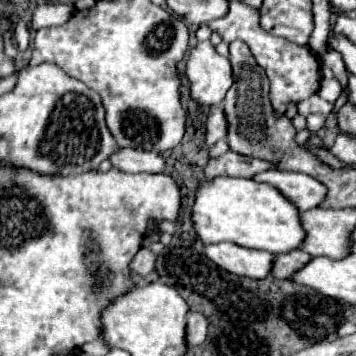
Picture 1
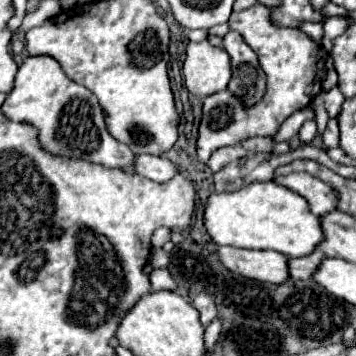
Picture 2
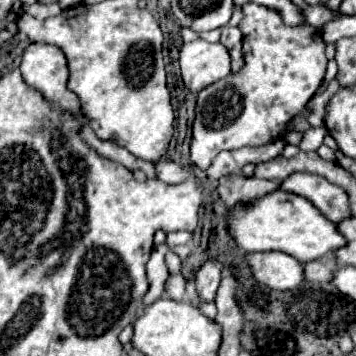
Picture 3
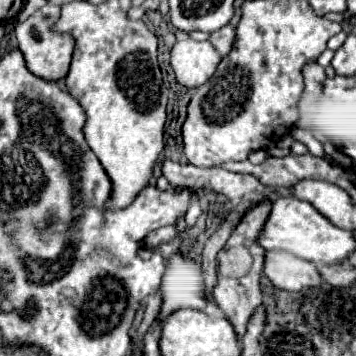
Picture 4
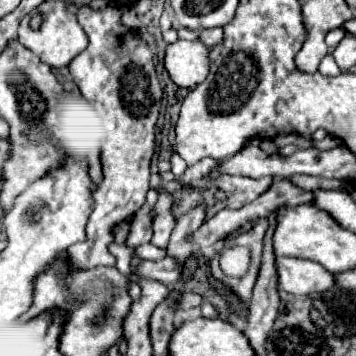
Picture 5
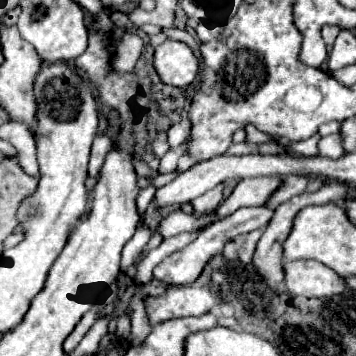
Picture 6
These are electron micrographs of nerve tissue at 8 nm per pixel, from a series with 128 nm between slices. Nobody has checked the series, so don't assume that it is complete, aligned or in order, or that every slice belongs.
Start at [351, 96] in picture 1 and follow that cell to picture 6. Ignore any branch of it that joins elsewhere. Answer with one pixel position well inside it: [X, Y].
[347, 50]

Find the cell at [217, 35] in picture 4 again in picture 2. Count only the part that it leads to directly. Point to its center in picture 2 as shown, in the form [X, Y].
[249, 83]

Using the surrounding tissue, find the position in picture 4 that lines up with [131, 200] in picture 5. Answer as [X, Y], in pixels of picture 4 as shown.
[131, 200]

